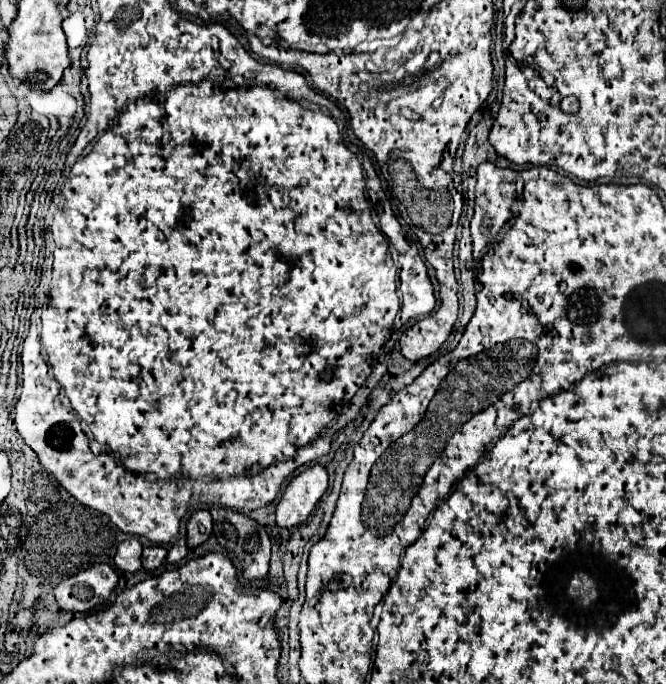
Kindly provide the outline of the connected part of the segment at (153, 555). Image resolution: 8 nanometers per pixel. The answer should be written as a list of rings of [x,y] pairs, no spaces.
[[[148,546],[148,548],[144,548],[142,564],[144,564],[146,570],[158,568],[164,560],[166,560],[166,548],[162,548],[162,546]]]

